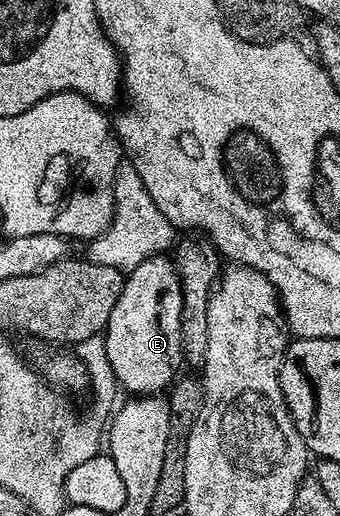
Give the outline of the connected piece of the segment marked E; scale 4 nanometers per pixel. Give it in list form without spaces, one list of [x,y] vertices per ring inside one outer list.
[[[160,255],[158,257],[150,257],[145,259],[145,263],[141,263],[136,269],[130,270],[126,274],[123,286],[121,287],[121,295],[117,299],[116,305],[113,307],[113,315],[109,315],[107,320],[107,328],[102,334],[103,342],[105,343],[105,351],[109,355],[109,367],[113,367],[113,375],[116,382],[120,386],[123,385],[128,389],[131,395],[155,395],[160,391],[166,390],[168,386],[176,380],[177,374],[180,372],[179,365],[184,364],[183,359],[183,336],[181,335],[181,279],[179,273],[175,269],[175,262],[170,256]]]

